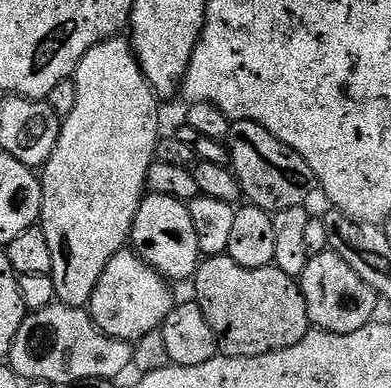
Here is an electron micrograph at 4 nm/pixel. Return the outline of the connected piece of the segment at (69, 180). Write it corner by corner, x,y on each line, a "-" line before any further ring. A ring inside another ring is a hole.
118,35
109,41
104,41
95,47
91,47
91,51
87,51
87,55
83,55
83,59
77,64
77,72
75,74
77,83
75,111
71,111
71,115
63,118
61,134
57,140
55,151
51,155
49,162
43,167
43,172
39,177
41,182
41,219
39,227
43,231
43,235
47,235
47,243
51,246
51,271
49,276
53,278
55,283
57,301
60,304
70,305
76,309
85,309
88,306
89,301
93,297
95,287
103,275
103,271
107,271
107,263
111,263
111,259
115,259
115,255
122,252
130,244
135,215
139,211
141,200
147,196
145,180
157,156
157,142
159,134
162,132
162,130
160,131
161,117
157,114
159,98
154,93
153,88
149,86
148,79
143,75
141,64
138,63
137,57
133,54
132,44
126,38
124,41
123,38
124,36

